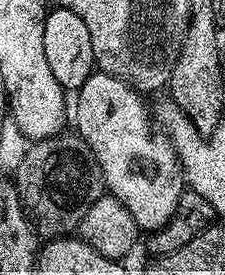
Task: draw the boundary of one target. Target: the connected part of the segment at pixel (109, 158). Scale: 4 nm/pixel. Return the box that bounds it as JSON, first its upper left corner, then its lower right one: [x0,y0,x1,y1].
[75,71,183,231]

